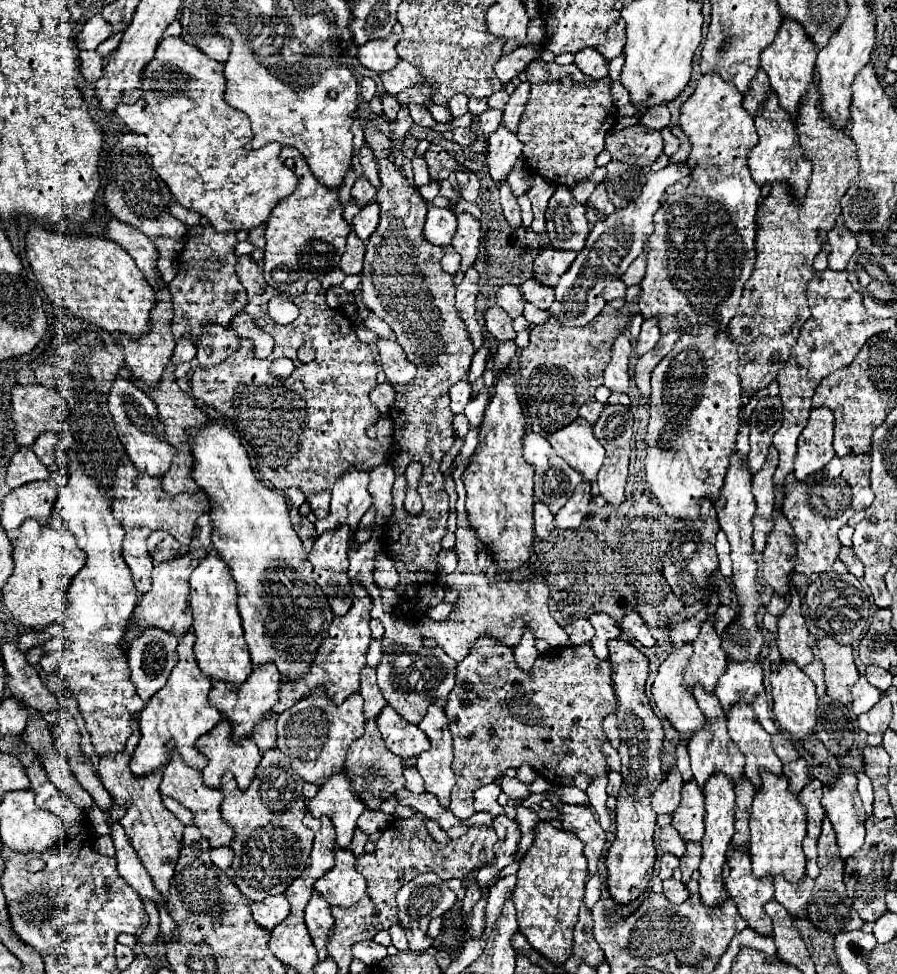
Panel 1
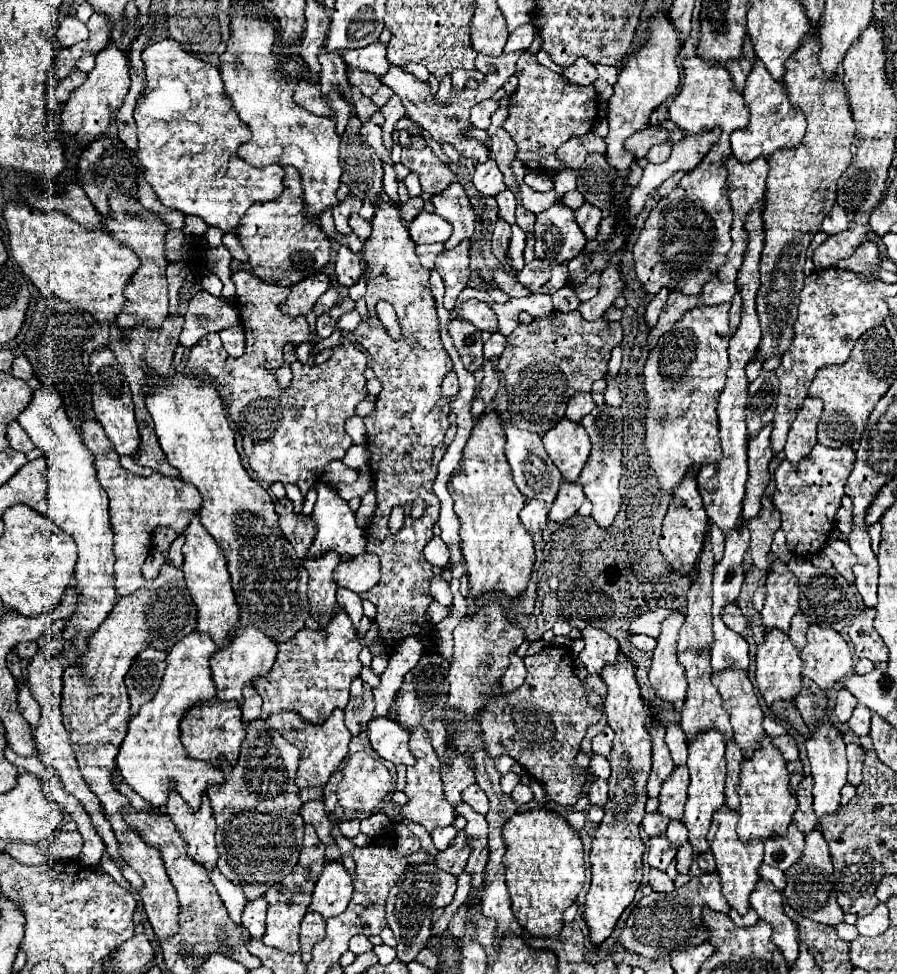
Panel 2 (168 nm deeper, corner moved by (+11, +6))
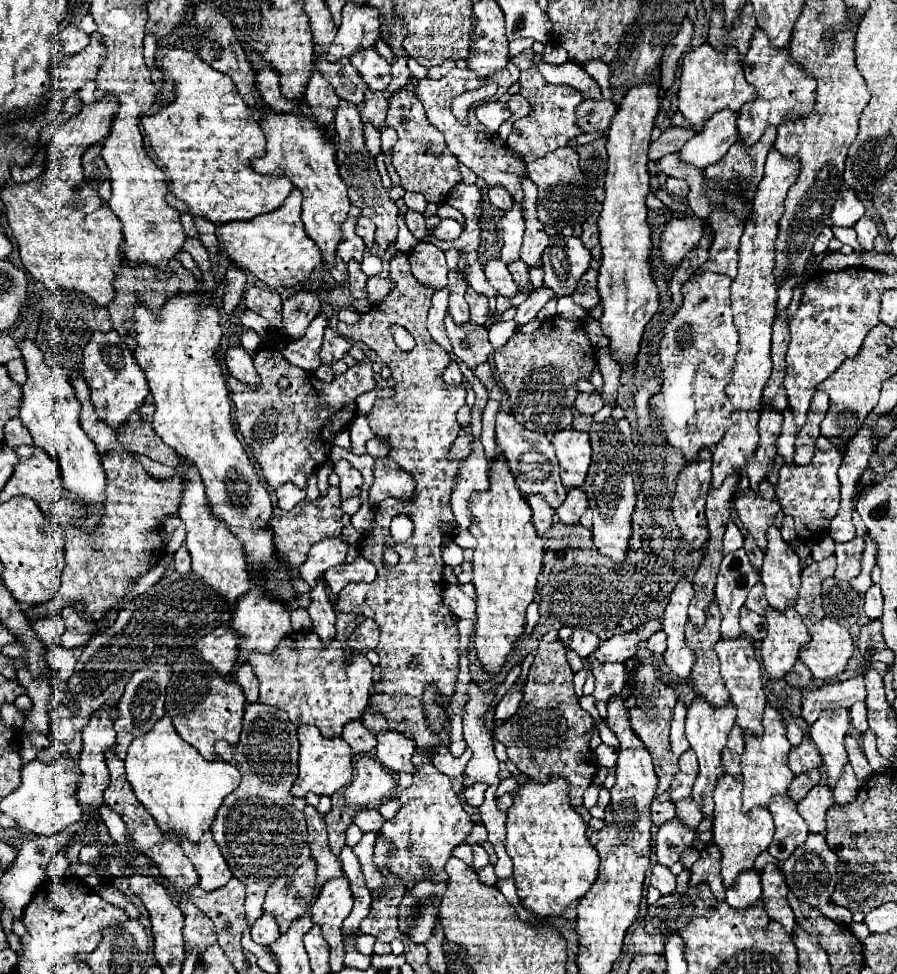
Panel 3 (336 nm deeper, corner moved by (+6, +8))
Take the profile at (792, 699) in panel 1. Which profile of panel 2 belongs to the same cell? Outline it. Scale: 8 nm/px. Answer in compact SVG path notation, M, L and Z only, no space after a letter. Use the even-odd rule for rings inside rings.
M778 630L766 632L764 644L758 646L756 652L756 682L768 706L778 700L786 700L786 702L796 700L796 696L802 690L802 660L798 656L798 650L790 644L788 634Z

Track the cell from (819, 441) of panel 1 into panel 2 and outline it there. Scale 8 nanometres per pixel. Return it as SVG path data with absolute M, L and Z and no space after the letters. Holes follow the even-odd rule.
M806 398L796 420L792 422L792 428L788 432L788 442L784 448L786 460L792 464L798 464L804 456L810 454L810 450L816 446L816 428L822 414L822 400L818 398Z

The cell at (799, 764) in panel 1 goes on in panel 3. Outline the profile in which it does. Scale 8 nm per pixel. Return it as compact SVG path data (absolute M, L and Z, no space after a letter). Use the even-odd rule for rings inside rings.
M811 770L811 772L807 772L807 774L795 776L795 780L793 780L791 786L789 786L789 796L791 796L795 802L801 802L801 800L807 796L807 792L809 792L813 786L819 784L819 780L821 780L821 772L819 772L819 770Z

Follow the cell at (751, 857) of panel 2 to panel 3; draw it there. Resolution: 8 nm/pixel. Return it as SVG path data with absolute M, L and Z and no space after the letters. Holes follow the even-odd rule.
M721 774L715 788L715 814L713 814L713 840L721 848L721 876L725 888L731 888L735 876L741 870L753 868L755 858L767 850L773 838L773 816L767 808L753 808L749 812L741 810L741 788L743 782L733 778L731 774Z

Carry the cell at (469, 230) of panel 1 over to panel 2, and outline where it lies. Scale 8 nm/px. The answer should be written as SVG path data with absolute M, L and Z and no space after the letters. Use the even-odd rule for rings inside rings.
M462 240L458 246L450 250L442 250L436 256L436 270L440 272L446 294L444 294L444 308L452 310L456 296L460 290L466 288L470 270L468 270L468 250L470 250L470 240Z

